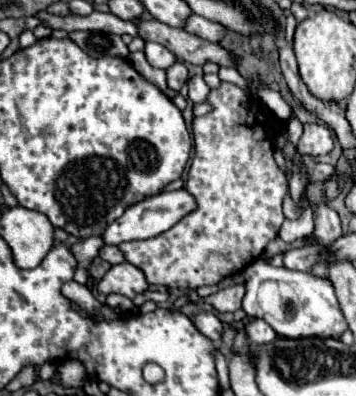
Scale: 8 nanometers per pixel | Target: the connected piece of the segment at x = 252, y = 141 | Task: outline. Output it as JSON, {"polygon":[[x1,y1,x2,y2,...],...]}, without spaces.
{"polygon":[[221,82,217,90,211,90,207,102,213,106,213,112,193,118,195,156,187,178,187,190,197,198,197,210,157,238,119,244,127,262,141,268,149,284,179,288,185,292,197,290,205,284,219,284,229,274,237,274,255,262,281,228,281,202,287,194,287,178,273,160,273,142,269,136,269,128,273,128,271,114,255,106,247,90,229,82]]}

